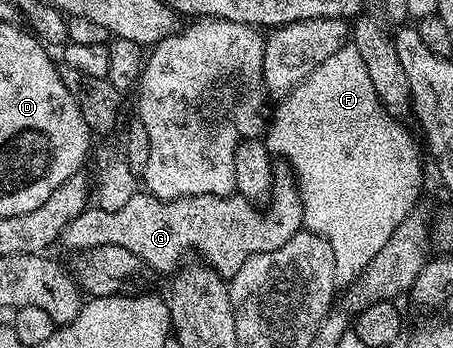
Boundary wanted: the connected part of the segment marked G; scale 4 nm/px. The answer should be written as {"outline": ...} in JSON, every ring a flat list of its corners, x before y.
{"outline":[[280,174,273,177,273,188,270,190,270,195,268,197,268,204,270,204,270,209,266,212,266,217,258,216,258,212,253,208,251,201,247,199,245,195,234,194,229,198,225,196,182,196,179,200,159,200,158,197,150,195,149,192,145,190,138,190,135,195,129,199,125,206,121,207,120,210,104,210,99,206,87,207,85,212,81,212,69,226,66,227,62,232,61,243,63,245,67,244,70,248,82,248,78,250,89,250,91,248,98,248,103,244,104,246,124,246,124,250,132,250,132,254,136,254,138,258,146,265,146,263,160,271,160,272,170,272,173,273,178,267,178,262,181,260,185,252,190,252,195,248,200,255,205,256,203,258,207,265,213,268,215,271,219,272,220,275,226,280,232,280,235,275,238,276,246,262,253,259,255,256,265,257,267,254,274,254,278,248,284,246,292,237,297,234,297,232,303,231,304,221,302,219,302,194,298,190,298,186,293,175,287,174,287,176,280,176]]}

